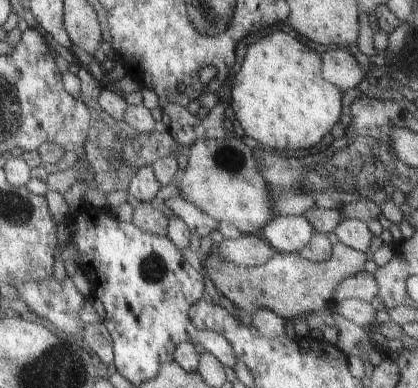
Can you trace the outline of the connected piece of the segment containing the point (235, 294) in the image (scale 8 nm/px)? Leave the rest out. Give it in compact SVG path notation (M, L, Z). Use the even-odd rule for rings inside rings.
M336 242L331 245L327 261L316 263L302 261L297 252L276 252L259 266L239 266L223 260L216 252L206 254L201 260L203 273L217 293L246 313L262 308L279 315L283 320L304 318L312 311L322 313L329 307L335 287L348 276L363 271L364 252Z

